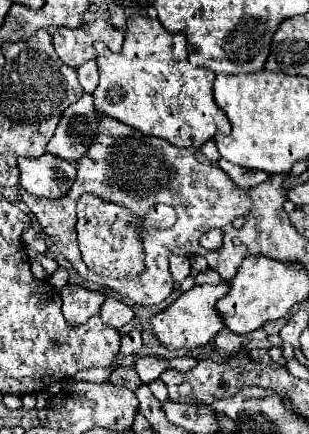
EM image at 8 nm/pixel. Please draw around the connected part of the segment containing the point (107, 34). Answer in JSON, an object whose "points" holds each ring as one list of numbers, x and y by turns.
{"points":[[95,20,83,28,57,28,53,34,53,46,59,58,71,66,79,68,83,62,95,58,93,42,105,42,113,52,119,52,123,46,125,34,111,26,109,22]]}

